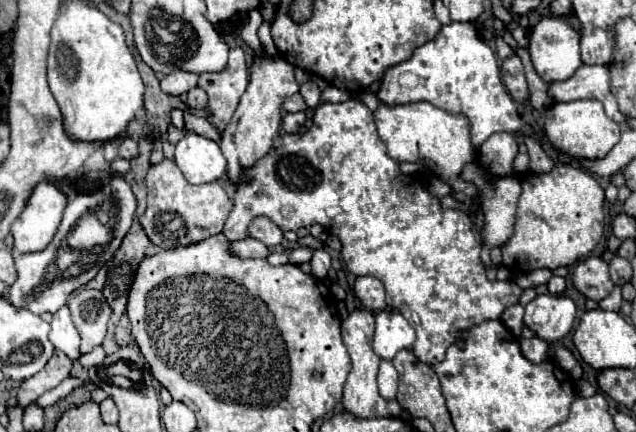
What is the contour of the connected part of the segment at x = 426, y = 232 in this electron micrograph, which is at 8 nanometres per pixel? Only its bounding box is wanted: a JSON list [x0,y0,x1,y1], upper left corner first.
[223,99,521,365]

